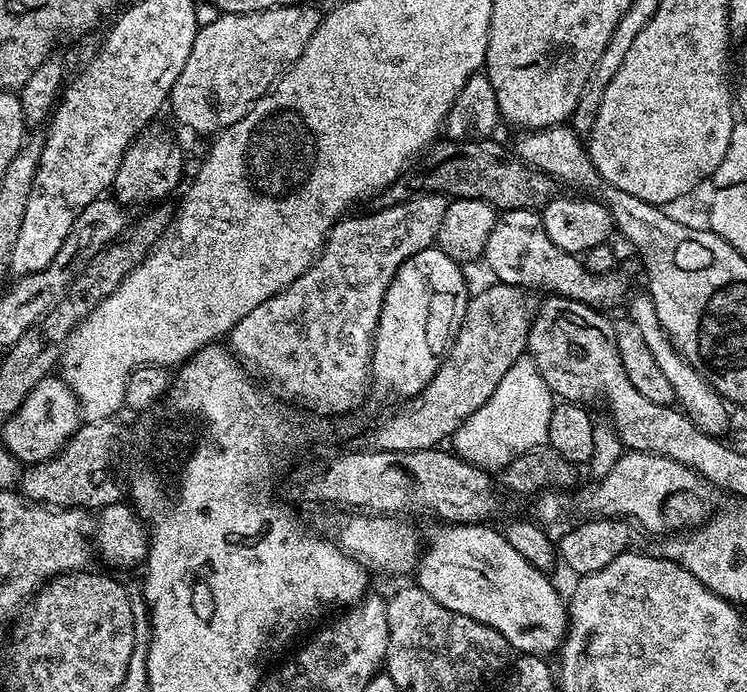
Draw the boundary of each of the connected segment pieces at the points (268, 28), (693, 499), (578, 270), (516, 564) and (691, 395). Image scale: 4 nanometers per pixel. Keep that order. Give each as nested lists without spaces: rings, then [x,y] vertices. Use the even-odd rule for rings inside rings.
[[[271,8],[250,14],[230,14],[225,12],[215,17],[208,25],[201,27],[194,38],[194,46],[190,50],[190,58],[186,58],[186,66],[182,66],[182,74],[178,74],[178,82],[174,82],[170,97],[170,112],[184,128],[197,132],[200,136],[211,137],[229,128],[234,122],[247,114],[248,109],[265,96],[272,85],[306,50],[314,30],[320,25],[321,13],[312,8]]]
[[[625,451],[610,474],[592,486],[582,489],[576,496],[576,508],[581,517],[623,518],[633,525],[641,524],[655,538],[699,526],[713,511],[714,492],[704,477],[693,468],[682,466],[665,456],[656,456],[653,452]]]
[[[510,209],[508,211],[501,211],[499,215],[497,215],[494,230],[490,230],[490,238],[486,238],[482,264],[485,264],[485,266],[496,275],[493,277],[501,284],[515,284],[516,287],[525,290],[548,287],[549,289],[547,291],[549,293],[564,296],[567,300],[581,300],[583,304],[593,306],[616,304],[620,299],[623,301],[625,297],[629,295],[628,276],[626,273],[620,272],[621,270],[613,270],[599,274],[587,272],[583,263],[581,263],[573,253],[558,250],[558,246],[554,246],[554,244],[550,242],[544,229],[541,213],[530,209]]]
[[[481,522],[479,524],[452,524],[445,523],[440,526],[440,529],[432,536],[432,541],[427,541],[426,547],[423,549],[422,555],[416,565],[414,573],[415,583],[426,594],[430,594],[430,598],[434,598],[434,602],[438,602],[438,606],[446,606],[446,610],[450,610],[454,614],[462,614],[466,618],[474,618],[474,622],[482,622],[486,626],[490,626],[500,636],[502,636],[509,649],[513,653],[523,654],[526,656],[542,656],[545,658],[559,653],[561,644],[564,643],[564,635],[568,632],[568,610],[566,607],[565,597],[560,597],[556,593],[556,588],[547,580],[545,573],[541,569],[535,568],[530,562],[526,562],[526,558],[522,558],[522,554],[518,554],[518,550],[514,550],[514,546],[510,546],[510,542],[506,542],[503,531],[496,532],[487,523]]]
[[[640,290],[640,293],[636,297],[634,296],[627,301],[627,304],[629,303],[628,312],[626,312],[627,319],[632,320],[638,326],[638,330],[642,330],[642,342],[646,342],[646,350],[650,350],[655,364],[665,375],[666,382],[670,382],[675,403],[679,405],[685,416],[692,419],[694,426],[698,426],[698,430],[717,438],[723,437],[723,432],[729,431],[729,401],[725,400],[714,386],[710,386],[706,382],[706,378],[702,378],[702,374],[698,374],[698,370],[694,370],[694,366],[690,366],[690,362],[686,362],[682,353],[676,351],[662,322],[658,322],[658,310],[654,310],[654,302],[647,291]]]

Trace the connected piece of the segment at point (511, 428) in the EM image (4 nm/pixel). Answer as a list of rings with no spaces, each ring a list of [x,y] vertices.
[[[525,354],[506,370],[502,382],[498,382],[498,390],[490,394],[490,398],[462,426],[458,426],[454,437],[455,455],[485,470],[504,468],[514,458],[531,448],[543,448],[548,443],[550,430],[550,414],[554,407],[554,397],[550,386],[542,382],[542,374],[538,374],[538,366],[534,366],[531,356]]]

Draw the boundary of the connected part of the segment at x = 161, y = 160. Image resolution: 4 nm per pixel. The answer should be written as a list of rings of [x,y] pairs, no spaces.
[[[145,130],[133,140],[132,144],[124,151],[122,166],[118,166],[118,174],[114,178],[110,189],[111,195],[117,204],[129,206],[128,204],[148,204],[144,206],[156,206],[169,199],[168,195],[181,187],[180,179],[184,176],[184,152],[176,145],[176,140],[172,136],[167,136],[164,132],[152,132]]]

